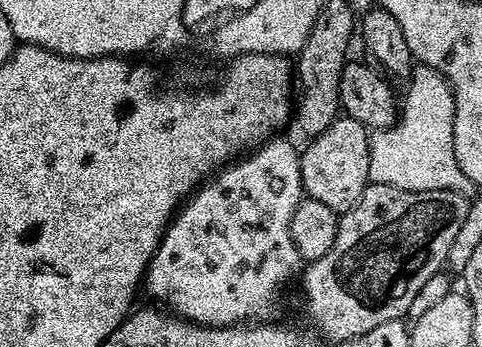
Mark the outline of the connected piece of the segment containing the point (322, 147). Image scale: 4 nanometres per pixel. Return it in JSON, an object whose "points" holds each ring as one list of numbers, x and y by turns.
{"points":[[339,115,328,127,328,131,313,138,309,144,300,153,302,192,305,196,316,199,316,203,324,203,324,207,341,215,358,202,367,185,371,184,368,175,370,133,356,119]]}

